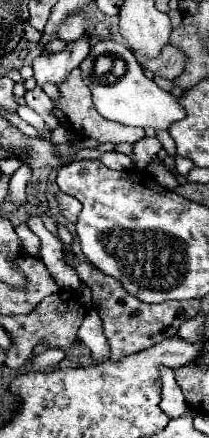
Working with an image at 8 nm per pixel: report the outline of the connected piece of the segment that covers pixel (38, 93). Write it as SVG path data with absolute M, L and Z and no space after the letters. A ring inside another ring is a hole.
M35 86L33 90L27 90L25 92L25 100L27 100L27 106L33 108L45 120L45 124L51 130L55 130L59 126L59 120L53 114L53 102L51 102L51 98L39 86Z

